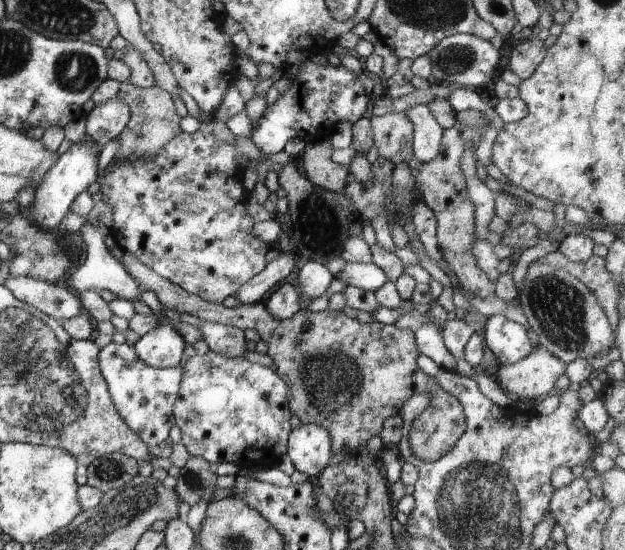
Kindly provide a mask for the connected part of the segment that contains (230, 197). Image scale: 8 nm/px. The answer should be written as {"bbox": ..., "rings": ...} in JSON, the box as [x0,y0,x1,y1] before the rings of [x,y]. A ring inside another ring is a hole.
{"bbox":[98,128,269,303],"rings":[[[201,128],[193,134],[181,132],[177,134],[173,141],[166,146],[151,159],[136,159],[135,161],[119,161],[117,158],[106,169],[103,175],[99,175],[98,183],[101,184],[101,192],[103,193],[103,201],[109,204],[114,210],[114,221],[112,223],[111,235],[114,237],[117,246],[124,249],[127,253],[133,254],[144,266],[151,268],[156,274],[168,279],[171,283],[178,285],[188,294],[196,295],[202,300],[211,303],[223,303],[225,298],[235,295],[238,289],[241,289],[253,276],[259,275],[267,266],[266,253],[269,246],[265,245],[260,239],[252,234],[254,224],[253,218],[248,214],[245,204],[248,201],[249,193],[242,185],[242,177],[245,167],[241,167],[237,163],[239,152],[233,146],[216,140],[212,132],[207,128]]]}

